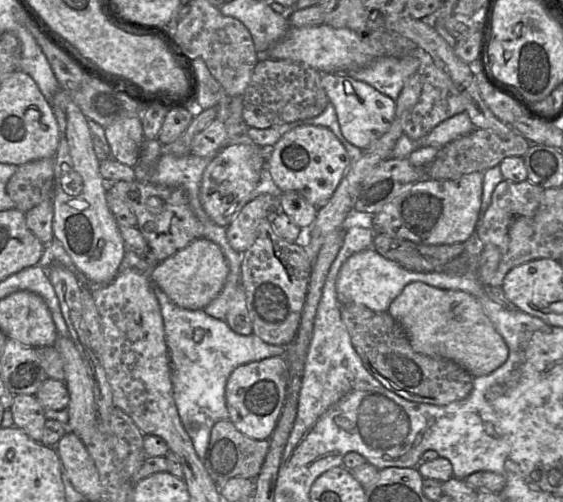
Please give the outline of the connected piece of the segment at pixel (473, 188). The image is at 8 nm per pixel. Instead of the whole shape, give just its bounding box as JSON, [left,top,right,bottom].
[372,172,483,245]

